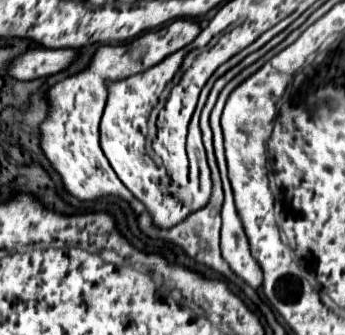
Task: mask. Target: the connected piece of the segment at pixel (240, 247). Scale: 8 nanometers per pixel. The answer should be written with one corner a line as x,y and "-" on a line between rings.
226,195
226,201
222,205
220,247
222,247
222,257
230,265
230,269
238,277
242,277
252,289
258,289
262,285
262,269
250,255
248,237
242,229
242,223
238,219
238,213
230,195

